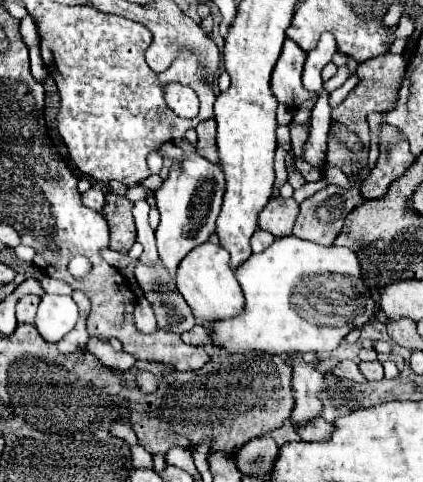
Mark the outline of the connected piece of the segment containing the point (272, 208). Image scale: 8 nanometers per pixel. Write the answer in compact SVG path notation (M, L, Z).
M271 198L259 214L259 228L271 232L275 238L291 234L291 228L297 220L299 204L293 198Z

